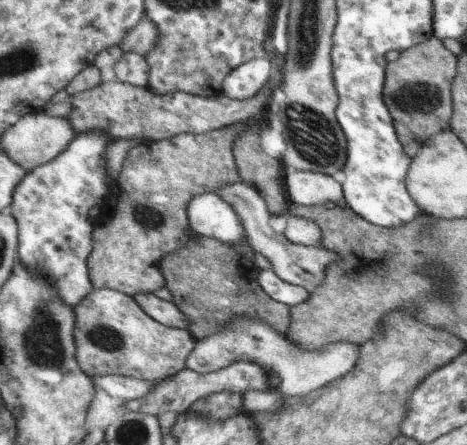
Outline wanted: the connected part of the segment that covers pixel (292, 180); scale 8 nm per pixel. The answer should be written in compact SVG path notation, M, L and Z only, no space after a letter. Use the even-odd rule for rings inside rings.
M286 167L285 171L285 192L290 203L311 207L322 206L325 202L334 202L336 206L349 208L341 184L330 175L314 171L299 171L294 167Z

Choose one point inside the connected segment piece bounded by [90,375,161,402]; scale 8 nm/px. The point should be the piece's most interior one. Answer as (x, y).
(120, 387)

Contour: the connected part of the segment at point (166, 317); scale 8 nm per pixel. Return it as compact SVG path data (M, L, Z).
M142 293L135 296L135 301L141 309L155 321L175 329L192 329L192 321L188 315L179 307L177 302L160 300L153 293Z

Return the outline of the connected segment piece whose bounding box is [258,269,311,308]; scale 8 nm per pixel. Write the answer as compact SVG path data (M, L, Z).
M263 269L258 276L258 282L261 284L261 287L274 300L287 304L291 308L307 302L311 294L311 291L303 286L293 285L282 280L272 269Z

